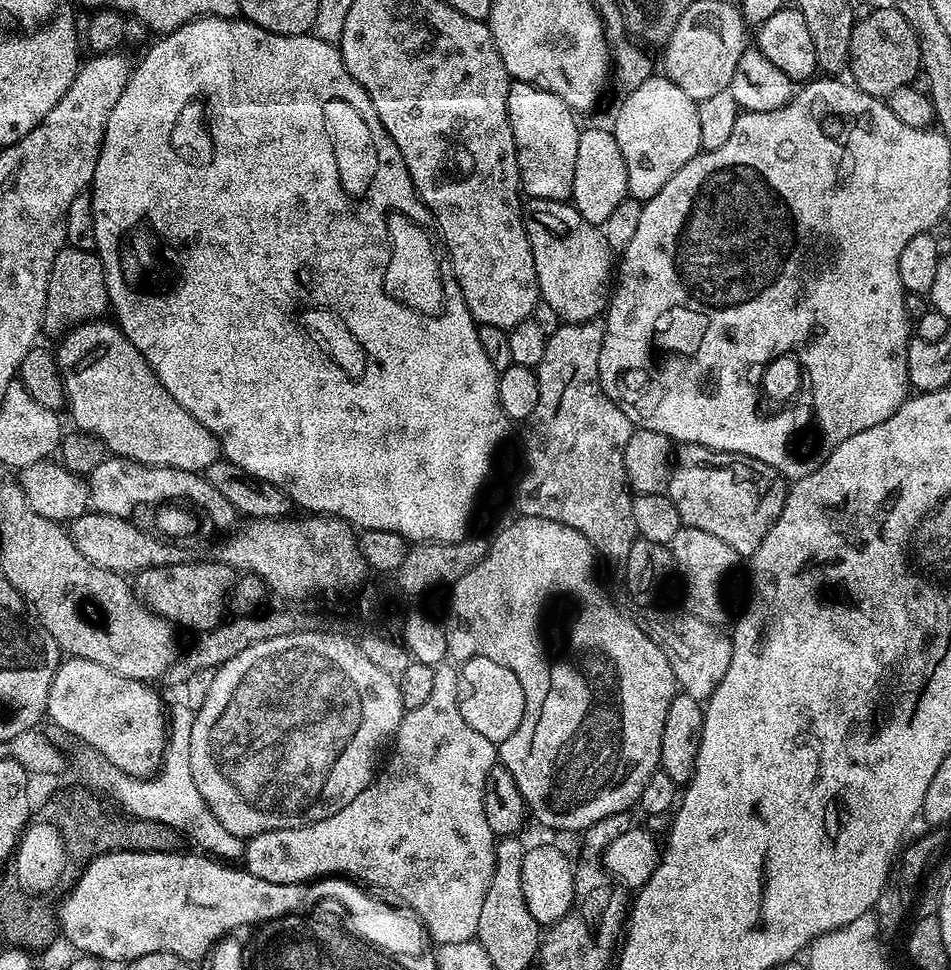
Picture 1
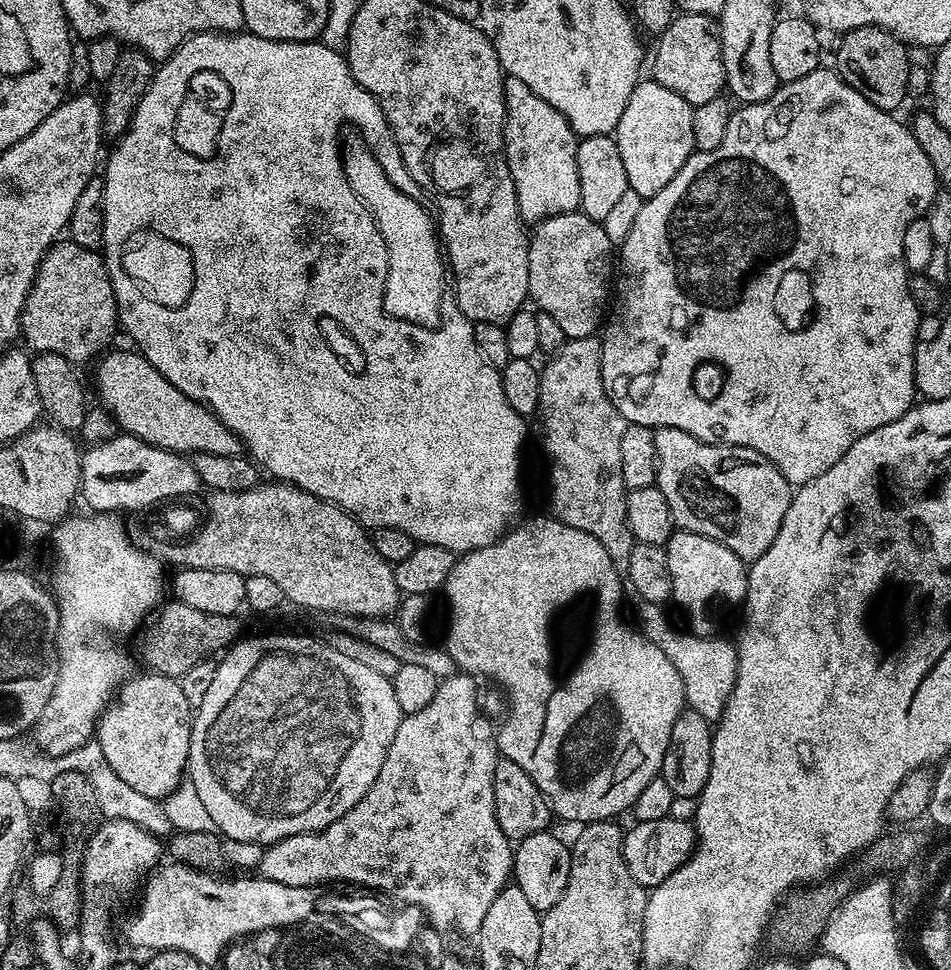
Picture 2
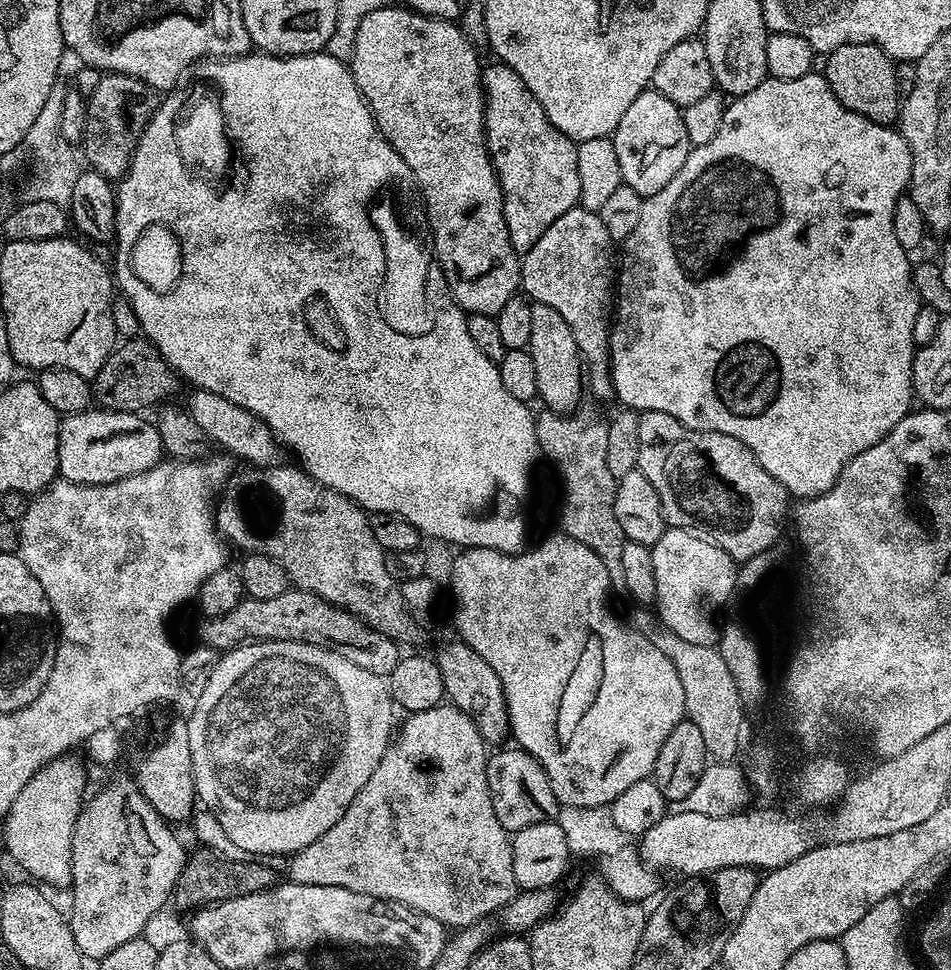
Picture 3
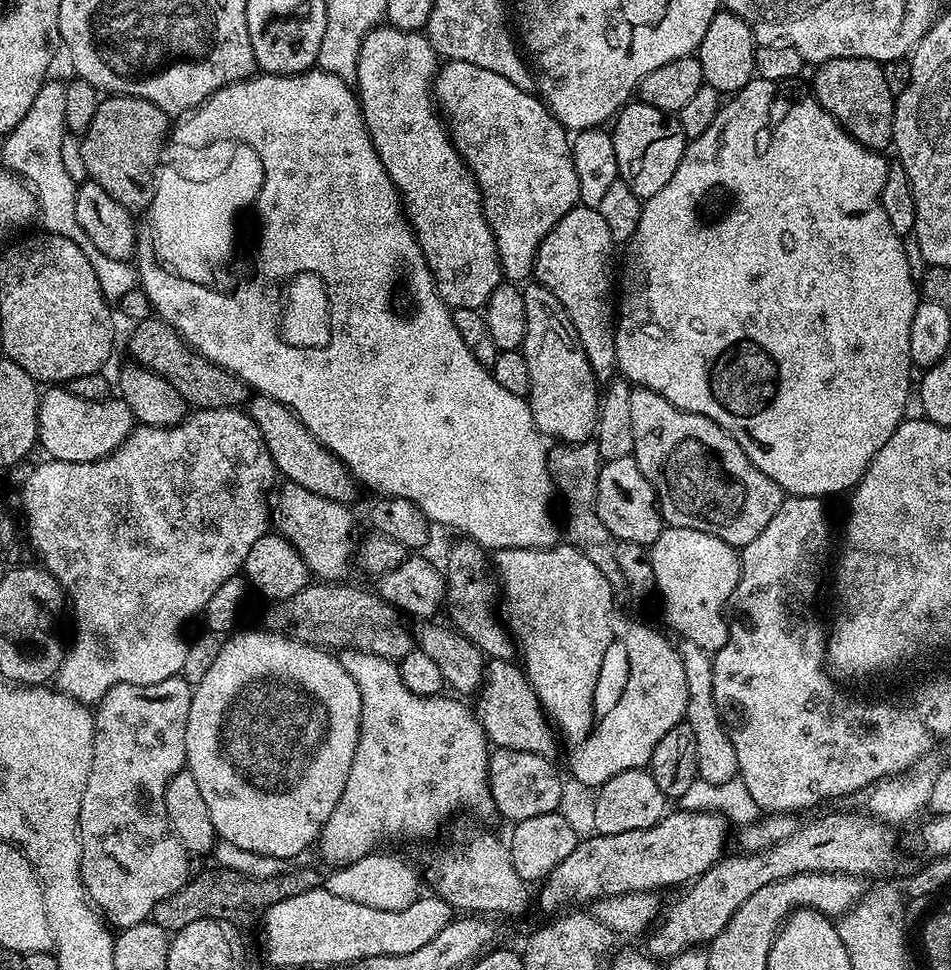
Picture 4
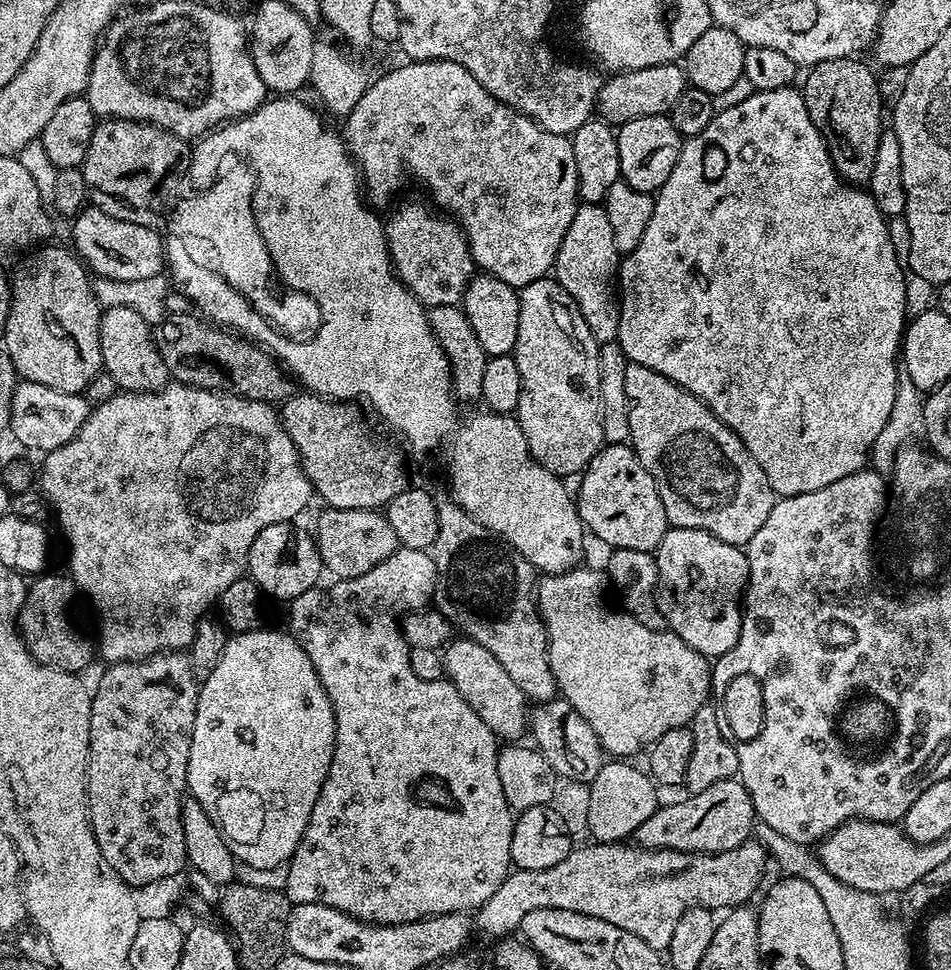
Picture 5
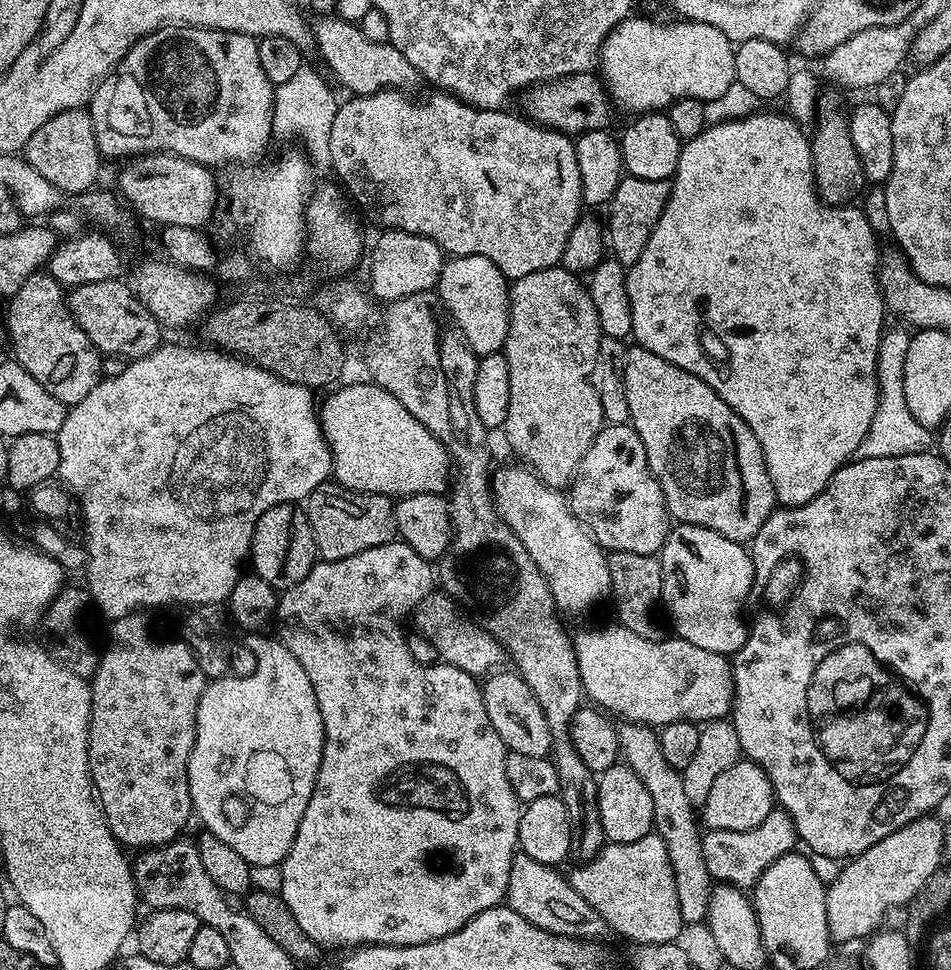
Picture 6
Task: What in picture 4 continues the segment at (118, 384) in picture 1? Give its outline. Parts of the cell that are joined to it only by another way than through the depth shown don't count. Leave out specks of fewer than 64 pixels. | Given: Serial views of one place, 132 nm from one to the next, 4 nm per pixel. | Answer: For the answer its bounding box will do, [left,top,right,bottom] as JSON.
[246,394,358,504]

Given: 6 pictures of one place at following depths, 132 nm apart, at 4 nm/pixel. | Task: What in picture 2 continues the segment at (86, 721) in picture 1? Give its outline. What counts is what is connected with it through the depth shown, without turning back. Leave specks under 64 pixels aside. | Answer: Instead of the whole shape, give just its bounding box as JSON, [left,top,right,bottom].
[94,671,194,802]

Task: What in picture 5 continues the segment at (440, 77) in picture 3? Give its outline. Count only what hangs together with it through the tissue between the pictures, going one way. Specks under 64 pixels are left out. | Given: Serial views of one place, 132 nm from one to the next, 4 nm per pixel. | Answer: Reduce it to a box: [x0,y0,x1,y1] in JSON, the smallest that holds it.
[384,203,474,309]

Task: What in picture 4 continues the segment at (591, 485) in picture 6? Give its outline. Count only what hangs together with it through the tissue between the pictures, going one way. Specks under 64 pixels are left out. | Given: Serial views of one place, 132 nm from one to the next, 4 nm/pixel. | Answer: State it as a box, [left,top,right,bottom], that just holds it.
[596,456,662,546]

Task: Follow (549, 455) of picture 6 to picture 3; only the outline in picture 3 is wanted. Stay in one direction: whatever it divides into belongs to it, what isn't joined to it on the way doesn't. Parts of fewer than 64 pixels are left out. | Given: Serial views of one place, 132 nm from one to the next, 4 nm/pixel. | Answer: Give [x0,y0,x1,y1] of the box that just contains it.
[526,303,582,414]

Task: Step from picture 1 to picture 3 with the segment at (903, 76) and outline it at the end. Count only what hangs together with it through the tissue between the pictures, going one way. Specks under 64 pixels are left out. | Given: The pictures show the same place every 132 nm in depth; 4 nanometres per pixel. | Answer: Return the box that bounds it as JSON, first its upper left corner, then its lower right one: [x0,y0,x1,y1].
[822,44,902,125]

